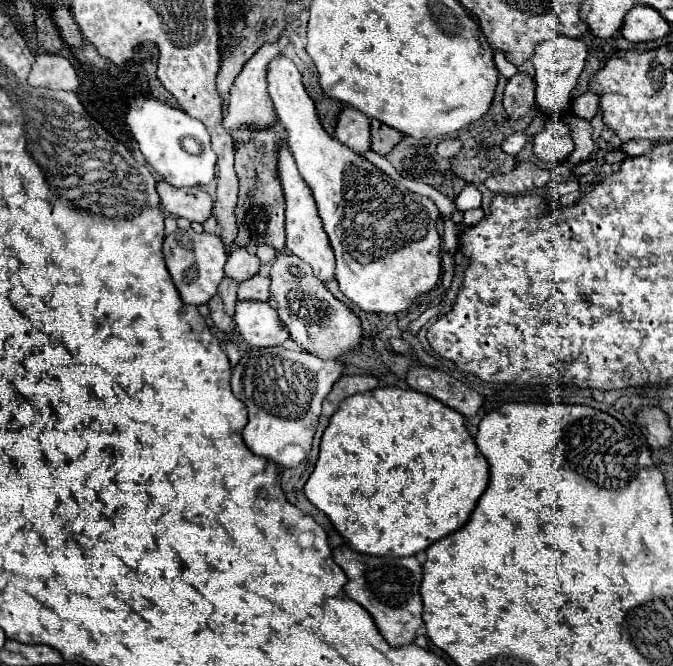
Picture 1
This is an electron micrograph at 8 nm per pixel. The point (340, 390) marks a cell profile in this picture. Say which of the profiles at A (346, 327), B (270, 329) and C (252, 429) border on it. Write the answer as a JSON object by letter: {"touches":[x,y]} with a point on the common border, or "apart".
{"A":"apart","B":"apart","C":{"touches":[327,394]}}

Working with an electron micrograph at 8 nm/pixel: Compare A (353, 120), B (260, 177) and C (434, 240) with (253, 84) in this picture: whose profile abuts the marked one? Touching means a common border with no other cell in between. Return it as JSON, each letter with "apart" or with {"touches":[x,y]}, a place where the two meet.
{"A":"apart","B":{"touches":[267,127]},"C":{"touches":[266,85]}}

